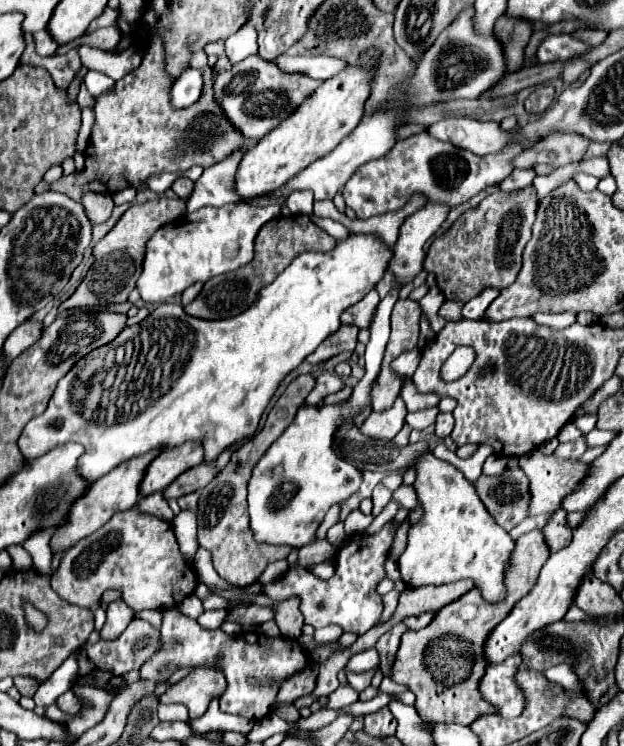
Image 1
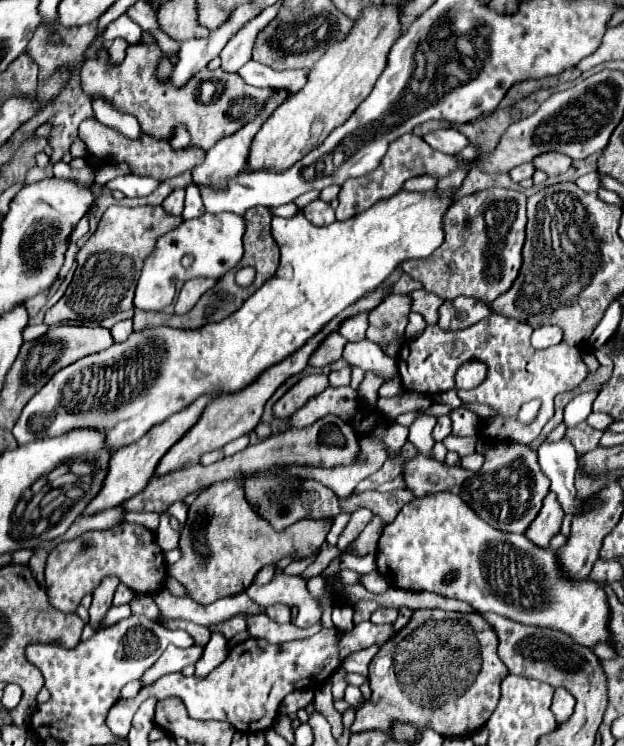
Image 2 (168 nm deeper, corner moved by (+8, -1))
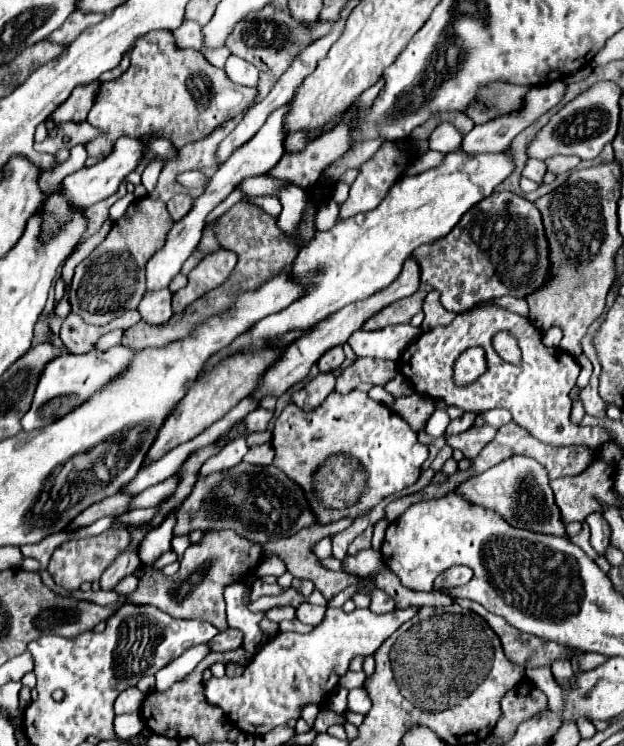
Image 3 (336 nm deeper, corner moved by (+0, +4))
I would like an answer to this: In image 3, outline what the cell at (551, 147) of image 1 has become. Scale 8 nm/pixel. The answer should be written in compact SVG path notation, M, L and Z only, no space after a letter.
M553 156L549 160L545 160L547 164L547 170L553 172L553 174L563 174L563 172L569 172L573 170L581 160L577 156Z

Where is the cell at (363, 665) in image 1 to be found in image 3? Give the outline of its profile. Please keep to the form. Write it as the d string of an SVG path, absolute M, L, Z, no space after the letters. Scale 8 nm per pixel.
M337 686L337 690L329 696L329 708L337 714L343 714L343 710L347 708L347 696L349 696L349 690Z

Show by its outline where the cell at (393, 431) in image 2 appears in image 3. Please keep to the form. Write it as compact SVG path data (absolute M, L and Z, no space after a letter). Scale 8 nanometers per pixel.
M351 390L349 394L331 392L325 402L311 412L299 410L295 404L289 404L275 422L271 444L275 446L273 466L283 470L291 480L307 490L307 496L309 492L315 492L313 476L319 466L323 466L325 460L335 458L337 454L355 458L367 472L365 488L361 490L355 504L331 510L325 508L319 498L313 500L311 506L319 518L317 522L331 522L345 516L359 518L367 514L385 496L411 486L419 478L421 464L427 458L427 446L417 442L417 434L411 430L411 426L397 412L389 410L381 402L371 400L369 394L361 390Z

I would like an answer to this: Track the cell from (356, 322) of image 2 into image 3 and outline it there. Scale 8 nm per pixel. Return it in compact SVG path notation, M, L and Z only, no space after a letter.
M395 324L381 328L381 330L357 330L347 342L355 350L359 358L373 356L385 360L397 360L407 346L419 336L419 328L411 324Z

